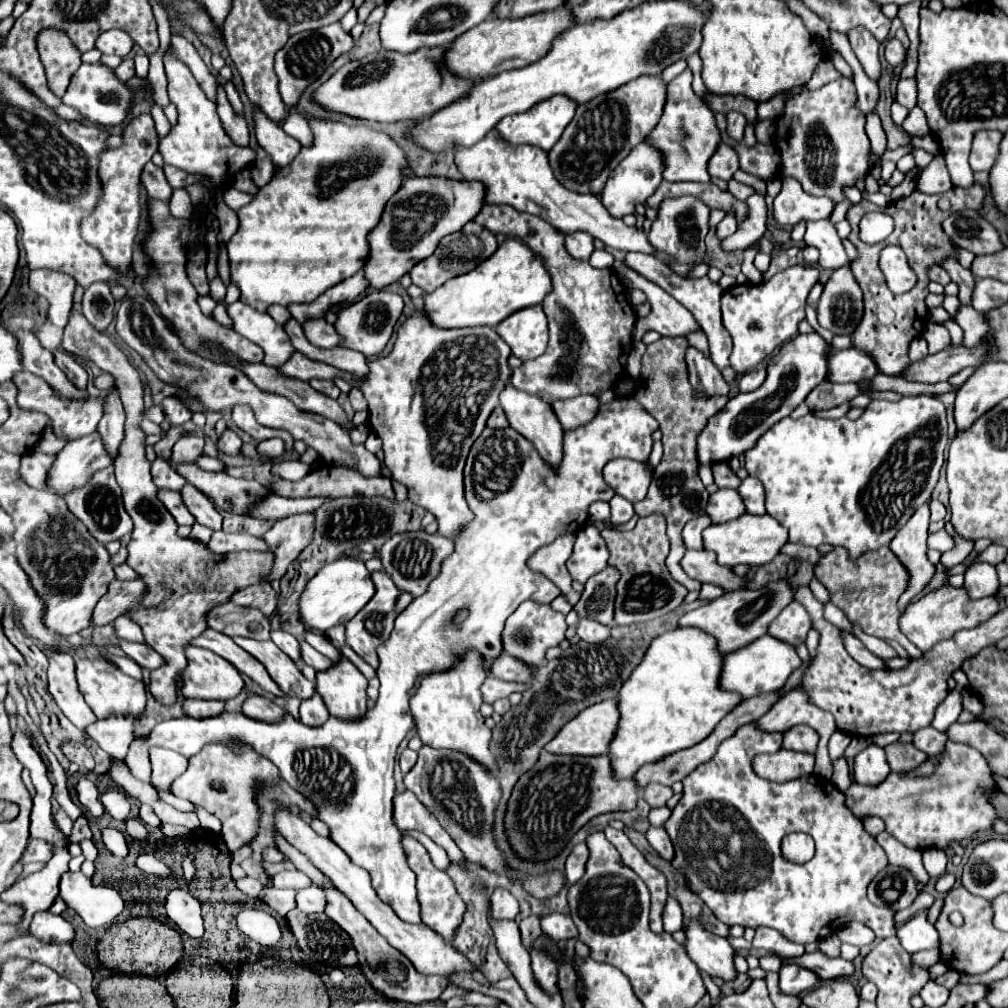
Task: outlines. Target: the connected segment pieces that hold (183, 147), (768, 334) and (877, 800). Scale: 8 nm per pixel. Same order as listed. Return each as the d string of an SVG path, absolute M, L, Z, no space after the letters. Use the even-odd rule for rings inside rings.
M167 58L165 72L169 80L169 88L167 88L169 98L177 106L179 120L175 126L171 126L169 134L159 142L159 152L163 160L185 172L207 178L209 184L213 184L215 188L227 186L237 172L245 170L255 162L257 152L251 146L237 146L231 140L231 136L225 132L223 122L217 114L217 106L201 92L193 74L181 60Z
M795 264L787 270L775 274L769 282L763 284L741 284L733 286L733 290L727 290L721 298L721 312L723 312L723 326L733 338L733 352L729 356L731 368L735 372L747 372L755 368L763 358L773 354L779 346L783 346L787 340L799 334L797 326L801 320L805 320L805 302L809 296L809 290L819 278L819 270L815 266L807 264ZM737 298L747 298L755 306L745 310L739 306Z
M947 742L945 754L937 758L927 758L915 772L895 774L891 772L887 780L879 786L859 786L851 784L845 792L849 810L857 816L879 816L883 818L887 832L909 848L925 850L939 848L947 850L951 840L971 838L975 832L991 830L991 824L999 814L983 796L983 790L993 786L991 770L985 758L967 744Z

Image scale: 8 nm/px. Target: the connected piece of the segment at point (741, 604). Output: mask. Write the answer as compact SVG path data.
M785 580L767 584L765 588L761 588L761 594L759 594L759 590L727 592L727 594L711 600L707 606L701 606L701 608L691 610L685 616L681 616L679 626L681 628L699 628L699 630L703 630L707 634L713 634L713 638L717 640L717 650L721 654L729 654L729 652L735 652L739 648L745 648L753 640L767 634L767 628L769 628L771 620L791 600L793 600L793 592L791 592L791 588L789 588L789 584Z

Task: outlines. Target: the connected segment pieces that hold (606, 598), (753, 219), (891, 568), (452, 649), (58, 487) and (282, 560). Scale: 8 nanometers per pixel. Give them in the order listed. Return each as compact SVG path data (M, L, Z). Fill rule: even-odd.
M611 564L585 582L579 604L575 606L579 618L591 618L605 626L613 624L613 604L617 594L617 580L621 574Z
M753 194L747 198L747 206L749 206L749 218L745 222L739 224L739 230L725 238L721 242L721 248L725 252L735 252L735 250L745 250L751 242L755 242L757 238L761 238L767 230L767 204L765 204L765 196L761 194Z
M887 546L879 548L877 552L867 552L857 560L849 560L849 552L845 552L845 548L835 548L815 564L815 576L829 590L831 602L839 606L851 622L859 622L871 636L899 642L911 658L921 656L917 646L899 630L901 614L897 610L897 600L909 584L909 574L905 572L901 560L897 560Z
M617 396L617 398L615 398L615 400L611 402L611 404L607 404L607 406L599 406L599 412L597 412L597 416L595 416L595 420L593 420L593 422L589 422L589 424L585 424L585 426L581 426L581 428L577 428L577 430L571 430L571 432L565 432L565 446L563 446L563 448L565 448L565 454L573 454L573 466L571 466L571 464L565 464L565 466L563 466L563 468L559 470L559 474L555 474L555 472L553 472L553 470L551 470L551 468L549 468L549 466L547 466L547 464L545 464L545 462L543 462L543 460L539 458L539 454L537 454L537 450L533 448L533 444L529 444L529 440L525 440L525 438L523 438L521 434L517 434L517 432L515 432L513 428L507 428L507 432L505 432L505 434L501 434L501 430L491 430L491 428L485 428L485 432L483 432L483 434L481 434L481 436L479 436L479 438L475 440L475 444L477 444L479 440L483 442L483 448L479 450L479 454L477 454L477 460L475 460L475 464L477 464L477 462L481 462L481 464L501 464L501 466L505 466L505 464L507 464L507 466L513 466L513 464L517 464L517 470L503 470L503 480L505 480L505 484L511 484L511 478L513 478L513 484L511 484L511 486L509 486L509 488L507 488L505 492L501 492L501 494L495 494L495 498L491 498L491 500L483 500L483 498L479 498L479 496L477 496L477 480L475 480L475 492L473 492L473 460L469 460L469 464L465 466L465 498L467 498L467 504L469 504L469 508L471 508L471 510L473 510L473 514L475 514L475 520L473 520L473 522L471 522L471 526L469 526L469 528L465 528L465 530L461 532L461 536L457 538L457 542L455 542L455 552L453 552L453 554L451 554L451 556L449 556L449 558L447 558L447 560L445 560L445 562L441 564L441 574L439 574L439 576L437 576L437 578L435 578L435 580L431 582L431 586L427 588L427 592L425 592L423 596L419 596L419 598L415 598L415 600L413 600L413 602L409 604L409 608L405 608L405 610L403 610L403 612L401 612L401 614L397 616L397 620L395 620L395 628L393 628L393 632L391 632L391 636L389 636L389 640L387 640L385 644L381 644L381 648L377 648L377 656L379 656L379 668L377 668L376 670L376 675L380 683L379 698L377 698L377 704L375 704L375 708L371 708L371 710L367 710L367 716L365 716L365 718L361 718L361 720L357 720L357 722L343 722L343 720L335 720L335 718L331 716L331 718L329 718L329 720L327 720L327 722L325 722L325 724L323 724L321 728L309 728L309 726L305 726L305 724L301 724L299 720L293 720L293 718L291 718L289 714L285 716L285 720L283 720L281 724L265 724L265 722L259 722L259 720L251 720L251 718L247 718L247 716L243 716L243 714L237 714L237 712L223 712L223 714L219 714L219 716L211 716L211 718L201 718L201 720L197 720L197 718L191 718L191 716L183 716L183 718L175 718L175 720L167 720L167 722L159 722L159 724L157 724L157 726L155 726L155 728L153 728L153 730L151 730L149 734L145 734L145 736L137 736L137 738L133 738L133 744L129 746L129 754L127 754L127 758L125 758L125 764L127 764L129 768L131 768L131 772L133 772L133 776L135 776L135 778L139 778L139 780L143 780L143 782L147 782L151 784L152 769L151 769L151 763L149 760L149 748L151 748L151 746L161 746L161 748L169 748L169 750L177 750L177 752L179 752L179 754L183 754L185 758L191 758L191 756L195 756L195 754L197 754L197 752L199 752L199 750L201 750L201 748L203 748L205 744L211 744L211 742L227 742L227 744L229 744L229 740L231 740L231 738L237 738L237 740L241 740L243 744L251 744L251 746L253 746L253 748L255 748L255 750L257 750L257 752L259 752L261 756L265 756L265 758L269 758L269 760L271 760L271 762L273 762L273 764L275 764L275 766L279 768L279 774L281 774L281 778L283 778L285 782L289 782L289 786L291 786L291 788L295 788L295 790L299 790L301 794L305 794L305 796L307 796L307 798L309 798L309 800L313 802L317 810L319 810L319 818L321 818L321 820L323 820L325 824L329 824L329 828L331 828L331 840L333 840L333 842L335 842L335 844L337 844L337 846L339 846L341 850L345 850L345 852L347 852L347 856L349 856L349 858L353 860L353 864L357 864L357 866L361 866L361 868L365 868L365 870L367 870L367 872L371 874L371 884L373 884L373 888L375 888L375 892L377 892L377 896L379 896L379 898L381 898L383 902L387 902L387 904L389 904L389 906L391 906L391 908L395 910L395 914L397 914L397 916L399 916L401 920L405 920L405 922L415 922L415 924L417 924L417 922L421 922L421 916L419 916L419 904L417 904L417 888L415 888L415 874L411 872L411 868L409 868L409 866L407 866L407 862L405 862L405 854L403 854L403 848L401 848L401 830L399 830L399 828L397 828L397 826L393 824L393 814L391 814L391 812L393 812L393 804L391 804L391 800L393 800L393 796L395 796L395 780L393 780L393 764L395 764L395 754L397 754L397 746L399 746L399 744L401 744L401 740L403 740L403 738L407 736L407 732L409 732L409 730L413 728L413 716L411 716L411 710L409 710L409 698L411 698L411 696L415 694L415 690L417 690L417 686L419 686L419 680L421 680L421 676L423 676L423 674L429 674L429 672L437 672L437 670L445 670L445 668L451 668L451 666L455 666L455 664L457 664L457 656L459 656L459 654L463 654L463 652L465 652L465 650L467 650L469 646L473 646L473 648L477 648L477 650L479 650L479 652L483 654L483 658L485 658L485 664L489 666L489 664L491 664L491 660L495 660L495 658L497 658L497 656L501 654L501 630L503 630L503 624L505 624L505 620L507 620L507 616L509 616L509 614L511 614L511 612L513 612L513 610L515 610L515 608L517 608L517 606L519 606L521 602L525 602L525 600L531 600L531 598L533 598L535 602L541 602L541 604L549 604L549 602L551 602L553 598L557 598L557 596L561 594L561 592L559 592L559 588L557 588L557 586L555 586L555 584L553 584L551 580L547 580L545 576L541 576L541 574L537 574L537 572L531 572L531 570L527 568L527 564L525 564L525 560L527 560L527 558L529 558L529 556L531 556L531 554L533 554L533 552L535 552L537 548L541 548L541 546L545 546L545 544L549 544L549 542L553 542L553 540L557 540L557 538L559 538L559 536L563 536L565 532L577 532L577 530L581 530L581 528L583 528L583 526L587 524L587 520L589 520L589 504L593 504L593 502L597 502L597 500L611 500L611 498L613 498L613 494L615 494L615 492L613 492L613 490L611 490L611 488L609 488L609 486L605 484L605 480L603 480L603 476L601 476L601 470L603 470L603 466L605 466L605 464L607 464L609 460L613 460L613 458L629 458L629 460L639 460L639 462L645 462L645 460L649 460L649 454L651 454L651 432L653 432L653 430L657 430L657 426L659 426L659 424L657 424L657 420L653 420L653 416L649 416L649 414L647 414L647 412L645 412L645 410L643 410L643 408L641 408L641 406L639 406L639 404L635 402L635 400L633 400L633 398L631 398L631 396ZM499 434L501 434L501 436L507 436L509 440L513 440L513 444L517 444L517 460L509 460L509 456L503 456L503 446L501 446L501 436L499 436ZM463 606L467 606L467 608L469 608L469 616L467 616L467 620L465 620L465 622L463 622L461 626L455 626L455 624L453 624L451 620L453 620L453 616L455 616L455 612L457 612L459 608L463 608ZM339 792L349 792L349 796L347 796L347 798L343 798L344 801L340 803L337 803L337 804L331 803L331 802L337 802L337 796L341 796Z
M97 432L89 436L81 436L69 442L53 460L53 468L49 468L47 488L55 494L67 496L73 488L81 488L81 484L89 482L93 472L107 468L111 464L109 454L103 448L103 442Z
M295 514L275 522L275 526L261 536L261 540L269 546L269 552L275 556L271 572L263 576L265 582L273 582L285 574L285 568L299 556L299 552L313 538L313 516L311 514Z

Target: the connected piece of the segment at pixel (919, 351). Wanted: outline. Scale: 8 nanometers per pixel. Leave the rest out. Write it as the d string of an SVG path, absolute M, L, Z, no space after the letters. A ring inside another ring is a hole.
M917 336L911 344L909 344L909 358L911 360L919 360L927 354L927 340L923 336Z

